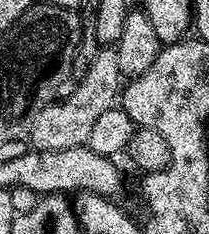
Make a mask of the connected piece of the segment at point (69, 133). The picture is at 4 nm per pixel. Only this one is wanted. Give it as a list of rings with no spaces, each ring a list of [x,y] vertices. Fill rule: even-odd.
[[[111,48],[100,50],[103,51],[88,64],[83,79],[75,86],[75,91],[72,94],[64,93],[58,100],[49,103],[39,113],[37,120],[33,120],[29,142],[34,149],[77,148],[92,141],[102,114],[116,105],[121,94],[121,75],[115,51]]]

